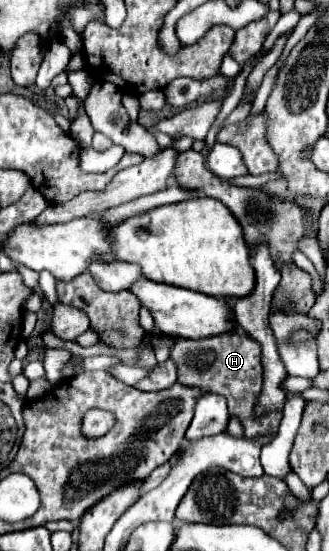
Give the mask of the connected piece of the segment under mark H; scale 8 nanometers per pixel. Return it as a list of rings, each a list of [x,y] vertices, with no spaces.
[[[222,334],[202,340],[178,340],[170,352],[178,366],[178,382],[186,386],[200,386],[208,392],[218,392],[228,400],[230,414],[236,414],[244,426],[246,438],[278,434],[282,412],[268,414],[266,418],[252,418],[252,406],[262,388],[260,346],[246,334]]]

